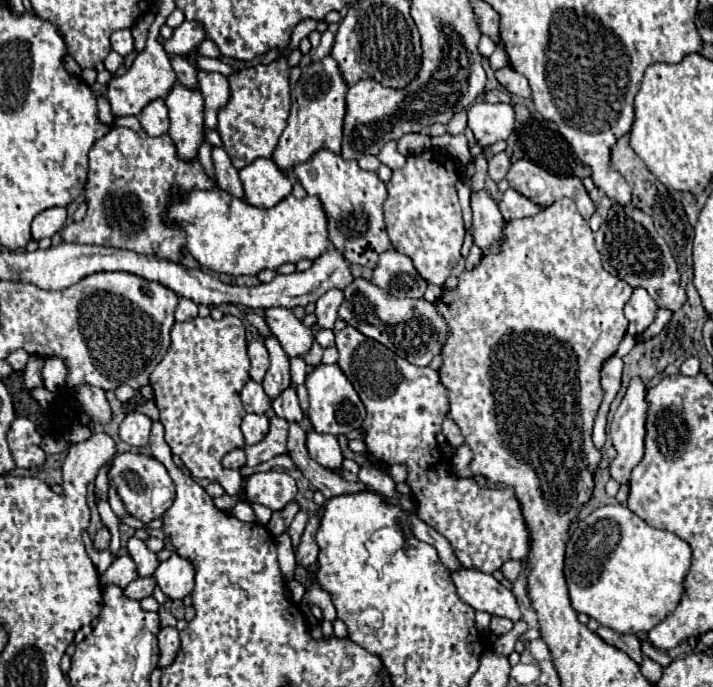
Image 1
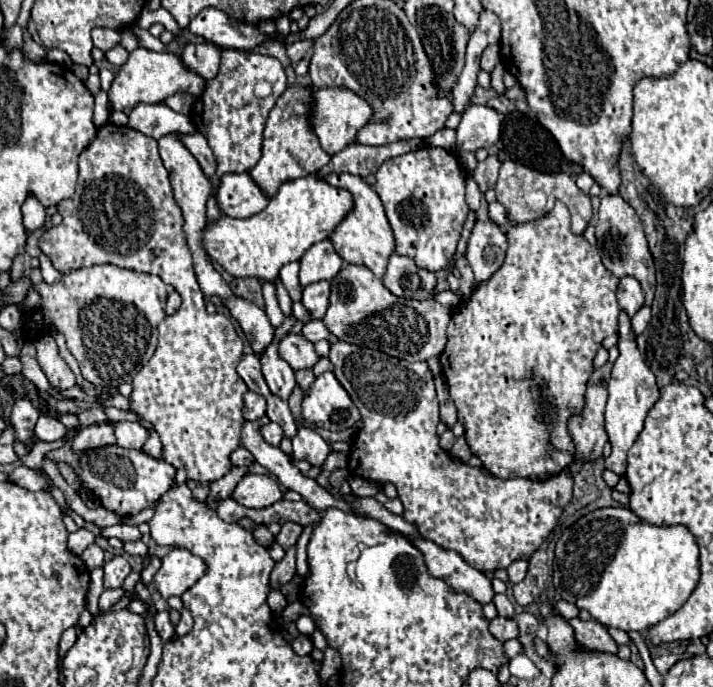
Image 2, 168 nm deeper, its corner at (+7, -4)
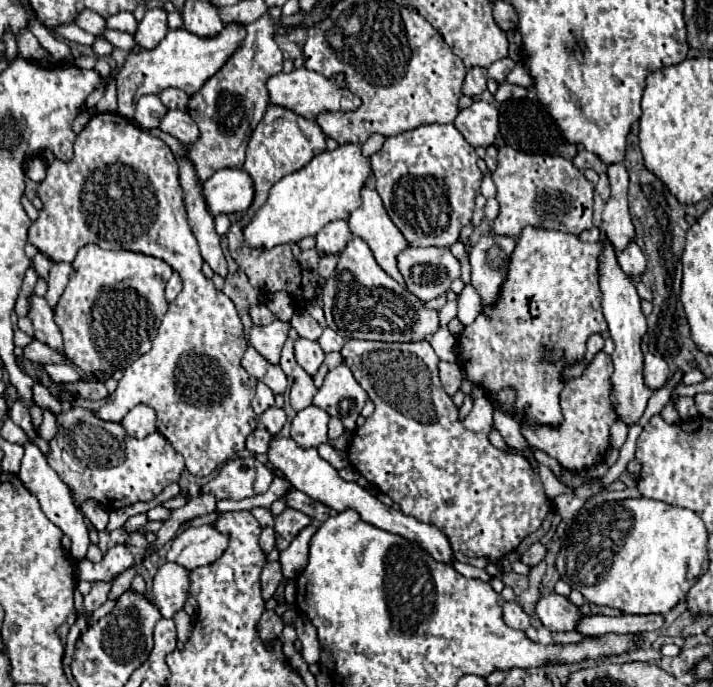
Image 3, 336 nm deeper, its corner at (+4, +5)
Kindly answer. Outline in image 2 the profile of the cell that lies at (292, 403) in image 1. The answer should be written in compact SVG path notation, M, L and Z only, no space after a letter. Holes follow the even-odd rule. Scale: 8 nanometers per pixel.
M286 317L286 321L274 331L274 339L272 339L270 347L266 347L266 351L260 355L262 375L264 375L270 391L282 399L288 399L288 395L292 393L292 389L296 385L296 379L294 379L292 367L284 359L280 359L278 343L284 335L288 335L288 331L292 329L294 323L296 323L294 317Z

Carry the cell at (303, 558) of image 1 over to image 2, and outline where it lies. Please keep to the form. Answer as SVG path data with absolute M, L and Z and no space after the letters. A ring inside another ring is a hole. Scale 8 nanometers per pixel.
M290 547L282 561L278 561L270 573L270 587L280 589L284 583L288 583L296 575L296 549Z

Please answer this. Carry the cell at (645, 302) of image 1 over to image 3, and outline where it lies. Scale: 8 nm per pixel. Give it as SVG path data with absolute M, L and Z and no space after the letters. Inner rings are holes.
M629 244L625 252L617 254L617 260L623 272L631 278L639 278L645 272L645 254L637 244Z

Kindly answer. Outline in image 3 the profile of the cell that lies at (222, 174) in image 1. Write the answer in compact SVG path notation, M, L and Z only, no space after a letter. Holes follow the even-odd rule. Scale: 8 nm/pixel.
M169 110L165 114L165 118L161 120L159 128L189 146L195 144L201 136L199 126L193 122L193 118L189 118L189 114L185 110Z

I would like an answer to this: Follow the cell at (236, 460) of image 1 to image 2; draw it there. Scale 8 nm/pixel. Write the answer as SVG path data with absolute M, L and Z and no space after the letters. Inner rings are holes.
M238 447L232 455L230 455L230 459L232 459L232 463L236 465L236 467L248 467L248 465L252 465L254 463L254 457L250 455L250 451L246 451L244 447Z

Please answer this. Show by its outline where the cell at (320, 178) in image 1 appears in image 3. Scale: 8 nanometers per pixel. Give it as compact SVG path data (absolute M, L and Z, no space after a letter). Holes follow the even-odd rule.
M363 186L361 198L363 198L361 208L353 210L353 214L351 214L349 220L347 220L347 222L349 222L349 230L353 232L353 236L365 240L365 242L369 244L369 248L373 250L375 260L379 262L379 266L381 266L391 278L395 278L397 282L403 284L403 278L401 278L401 274L399 274L399 270L397 270L397 260L395 260L395 258L397 258L397 254L399 254L403 248L407 248L407 240L403 238L403 234L399 232L399 228L391 222L391 218L387 216L387 210L383 208L383 202L381 202L381 196L377 194L377 190L371 190L369 186Z

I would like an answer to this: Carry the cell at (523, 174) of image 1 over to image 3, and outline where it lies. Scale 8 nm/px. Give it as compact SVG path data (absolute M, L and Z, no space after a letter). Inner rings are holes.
M503 146L499 148L499 166L491 178L501 206L491 228L495 234L517 238L529 224L551 230L551 218L571 234L581 234L583 230L593 228L593 184L563 156L523 154L511 146Z

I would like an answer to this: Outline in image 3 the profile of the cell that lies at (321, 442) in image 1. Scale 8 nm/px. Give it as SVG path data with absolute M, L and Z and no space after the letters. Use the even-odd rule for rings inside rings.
M307 406L305 410L297 412L291 422L291 438L301 448L317 448L329 442L327 436L327 422L329 414L317 406Z

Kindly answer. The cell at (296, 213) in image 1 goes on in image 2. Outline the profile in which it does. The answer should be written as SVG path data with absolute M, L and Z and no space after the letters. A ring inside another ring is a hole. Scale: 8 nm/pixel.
M312 173L302 179L286 181L270 199L268 207L246 219L220 217L204 229L204 249L210 259L218 261L234 277L258 277L274 283L282 265L300 261L300 257L318 241L332 235L336 225L352 211L350 191L326 183Z

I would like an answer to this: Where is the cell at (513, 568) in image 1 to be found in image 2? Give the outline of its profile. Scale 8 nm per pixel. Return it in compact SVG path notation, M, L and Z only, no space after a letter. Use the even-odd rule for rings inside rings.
M514 561L506 571L508 571L508 577L510 577L510 583L520 583L526 575L526 569L528 569L528 561Z

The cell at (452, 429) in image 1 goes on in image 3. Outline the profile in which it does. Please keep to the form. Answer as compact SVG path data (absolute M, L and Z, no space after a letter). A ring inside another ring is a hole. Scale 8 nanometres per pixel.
M439 362L439 378L449 396L455 396L455 392L461 388L461 368L451 362Z

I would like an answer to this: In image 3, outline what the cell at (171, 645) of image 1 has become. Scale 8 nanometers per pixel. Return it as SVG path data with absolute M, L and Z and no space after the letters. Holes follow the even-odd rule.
M163 564L153 578L153 596L151 602L161 612L163 618L173 618L179 612L189 596L189 578L187 570L177 564Z

